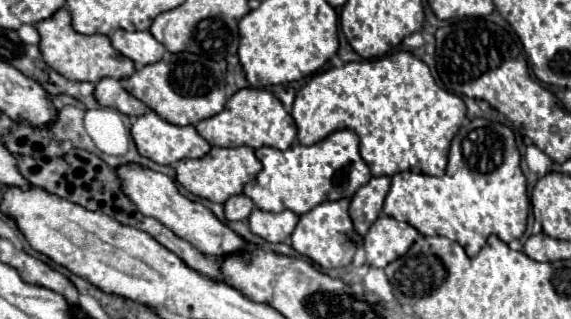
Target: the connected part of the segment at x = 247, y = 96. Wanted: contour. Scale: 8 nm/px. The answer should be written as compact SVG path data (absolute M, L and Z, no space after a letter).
M248 87L248 89L240 89L238 93L234 93L224 111L204 119L196 125L196 131L210 143L210 145L218 145L218 147L240 147L240 145L248 145L252 149L260 149L264 145L286 151L294 139L296 139L296 123L292 119L292 115L284 109L284 105L280 103L280 99L276 99L270 91L266 89L256 89L256 87Z

